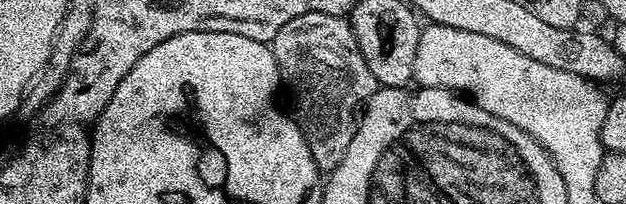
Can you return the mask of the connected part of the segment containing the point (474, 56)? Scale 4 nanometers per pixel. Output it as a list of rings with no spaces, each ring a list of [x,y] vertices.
[[[429,23],[422,26],[419,45],[415,49],[415,65],[412,82],[417,87],[442,87],[454,93],[464,93],[478,103],[487,113],[526,131],[536,143],[553,159],[558,173],[563,179],[573,179],[573,165],[601,163],[603,148],[601,130],[607,106],[607,98],[596,82],[553,69],[542,62],[533,61],[492,37],[471,33],[464,29],[451,29],[447,25]]]

